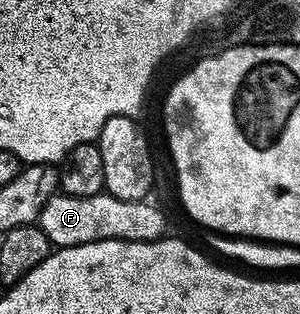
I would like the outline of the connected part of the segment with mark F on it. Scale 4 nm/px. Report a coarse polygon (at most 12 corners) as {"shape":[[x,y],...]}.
{"shape":[[57,192],[39,225],[54,247],[157,242],[152,201]]}

